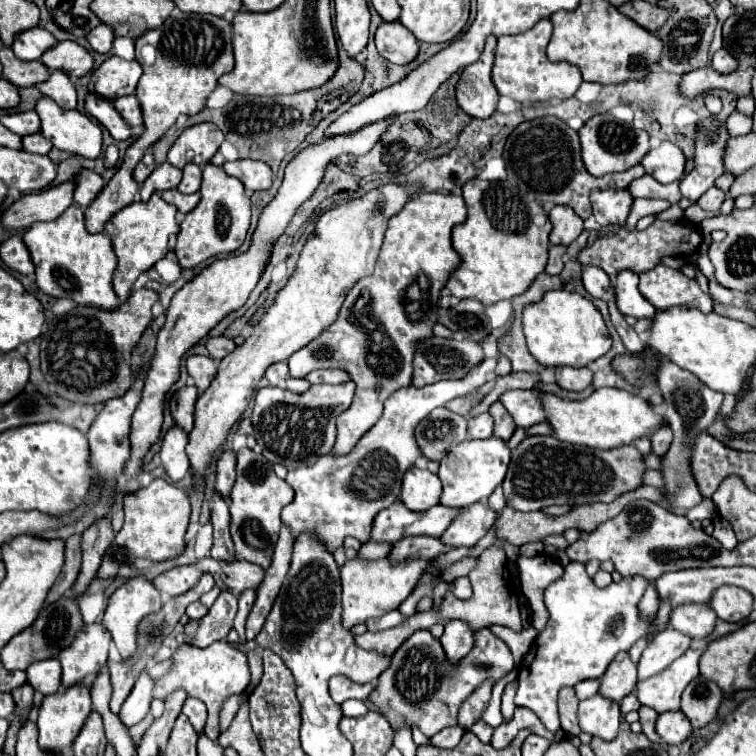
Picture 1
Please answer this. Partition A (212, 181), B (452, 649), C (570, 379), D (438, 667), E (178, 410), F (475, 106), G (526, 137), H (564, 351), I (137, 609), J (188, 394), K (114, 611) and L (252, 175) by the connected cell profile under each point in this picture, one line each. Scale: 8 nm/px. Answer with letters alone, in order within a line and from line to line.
A
B
C
D
E J
F
G
H
I K
L

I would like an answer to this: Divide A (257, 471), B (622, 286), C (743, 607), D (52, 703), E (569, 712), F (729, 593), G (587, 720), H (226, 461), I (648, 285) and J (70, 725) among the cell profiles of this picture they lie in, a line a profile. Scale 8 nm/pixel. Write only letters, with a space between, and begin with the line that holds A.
A
B
C F
D J
E
G
H
I

